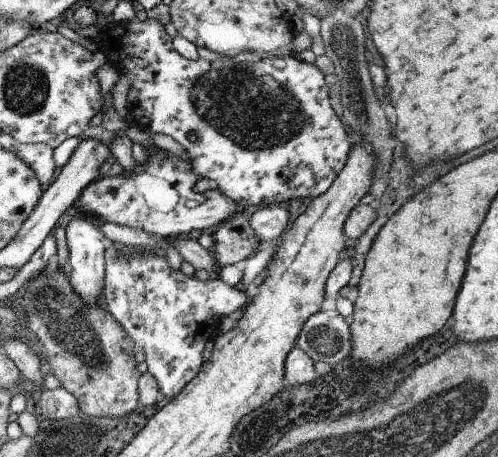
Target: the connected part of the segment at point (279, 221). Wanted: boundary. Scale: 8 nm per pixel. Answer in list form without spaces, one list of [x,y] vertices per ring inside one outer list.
[[[265,205],[249,216],[249,226],[257,234],[259,243],[266,239],[276,239],[285,230],[289,220],[286,205]]]

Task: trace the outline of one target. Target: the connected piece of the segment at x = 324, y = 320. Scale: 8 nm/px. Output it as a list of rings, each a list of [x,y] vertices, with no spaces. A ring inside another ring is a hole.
[[[335,309],[312,314],[300,328],[295,345],[313,362],[331,366],[347,360],[350,346],[348,319],[342,318]]]

